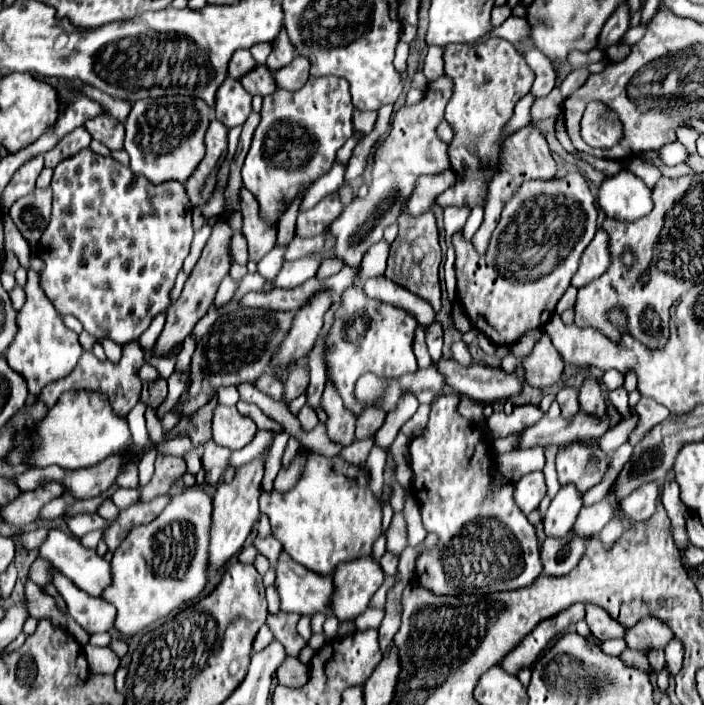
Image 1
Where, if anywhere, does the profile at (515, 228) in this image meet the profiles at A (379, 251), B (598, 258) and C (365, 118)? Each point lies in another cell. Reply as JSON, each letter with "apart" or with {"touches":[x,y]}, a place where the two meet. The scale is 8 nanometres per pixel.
{"A":"apart","B":{"touches":[581,255]},"C":"apart"}

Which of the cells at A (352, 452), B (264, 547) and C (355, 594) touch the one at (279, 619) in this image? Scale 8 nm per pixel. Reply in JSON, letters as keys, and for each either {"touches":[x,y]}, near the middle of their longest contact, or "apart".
{"A":"apart","B":"apart","C":"apart"}

